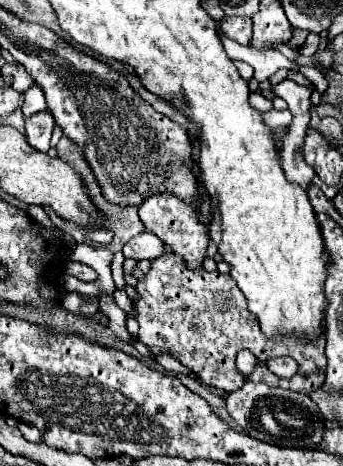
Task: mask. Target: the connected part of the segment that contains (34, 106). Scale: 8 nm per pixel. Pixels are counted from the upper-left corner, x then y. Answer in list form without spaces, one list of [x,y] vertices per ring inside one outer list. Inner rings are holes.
[[[35,83],[31,85],[25,93],[23,93],[23,105],[21,105],[21,111],[25,117],[31,117],[39,111],[45,111],[45,95],[43,95],[43,89]]]

